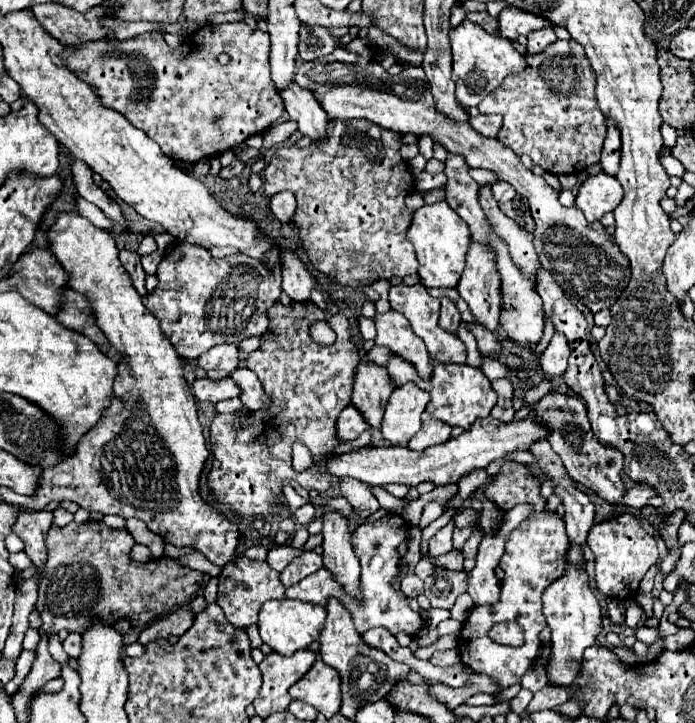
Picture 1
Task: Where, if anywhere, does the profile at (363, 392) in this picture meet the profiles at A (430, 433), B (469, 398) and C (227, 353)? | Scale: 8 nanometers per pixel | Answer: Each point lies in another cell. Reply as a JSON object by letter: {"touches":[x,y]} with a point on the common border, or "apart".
{"A":"apart","B":{"touches":[389,376]},"C":"apart"}

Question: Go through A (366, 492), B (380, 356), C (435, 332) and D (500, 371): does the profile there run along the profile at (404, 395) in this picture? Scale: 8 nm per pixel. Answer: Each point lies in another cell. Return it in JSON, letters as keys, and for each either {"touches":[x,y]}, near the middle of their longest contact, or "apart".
{"A":"apart","B":"apart","C":"apart","D":"apart"}

